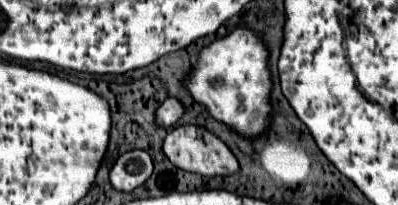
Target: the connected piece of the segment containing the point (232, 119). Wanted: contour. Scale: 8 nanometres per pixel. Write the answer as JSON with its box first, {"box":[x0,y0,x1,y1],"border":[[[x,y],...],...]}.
{"box":[185,26,271,136],"border":[[[239,26],[221,40],[215,40],[199,52],[199,62],[185,80],[195,102],[207,106],[215,120],[225,122],[241,136],[259,136],[269,118],[271,74],[267,70],[267,48],[253,30]]]}

